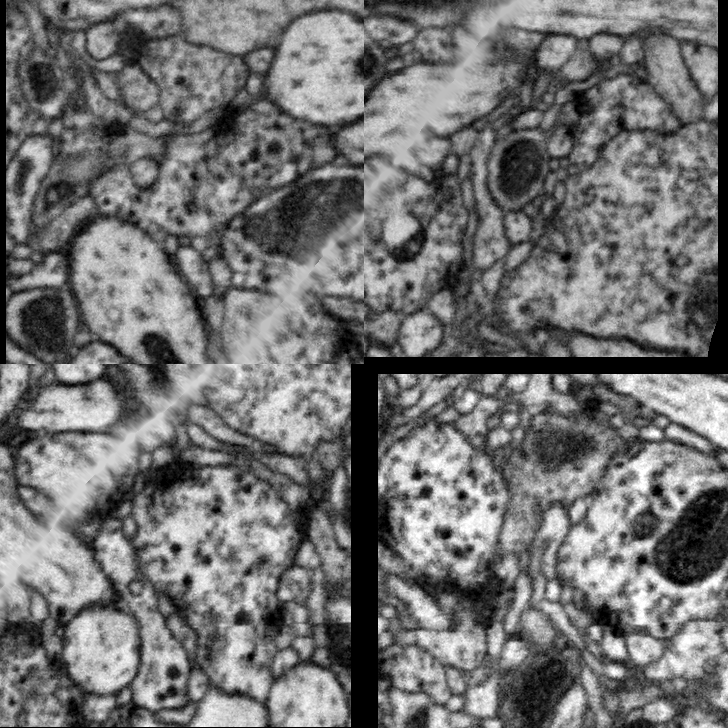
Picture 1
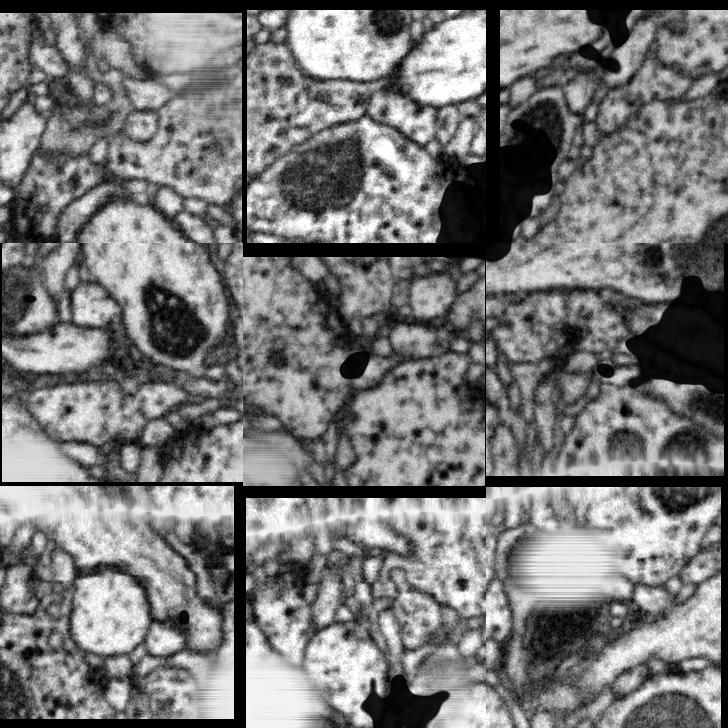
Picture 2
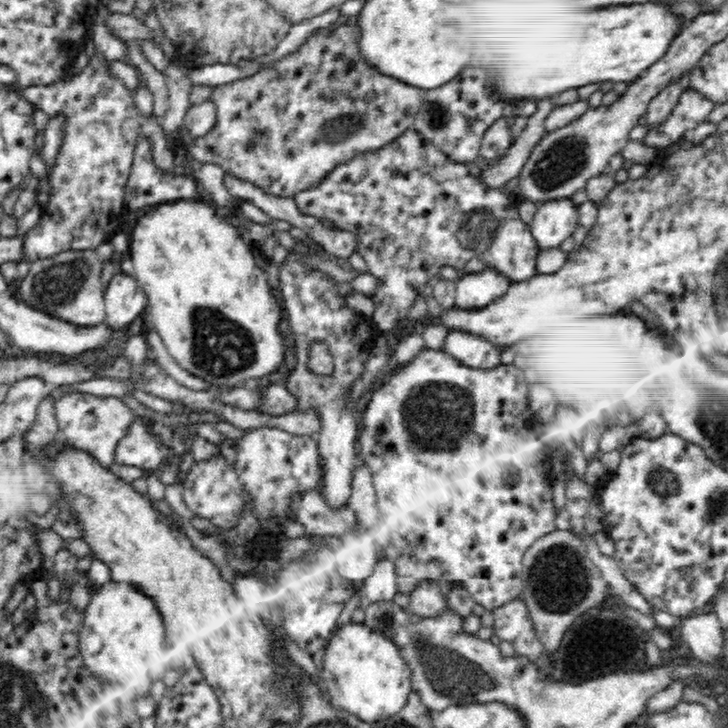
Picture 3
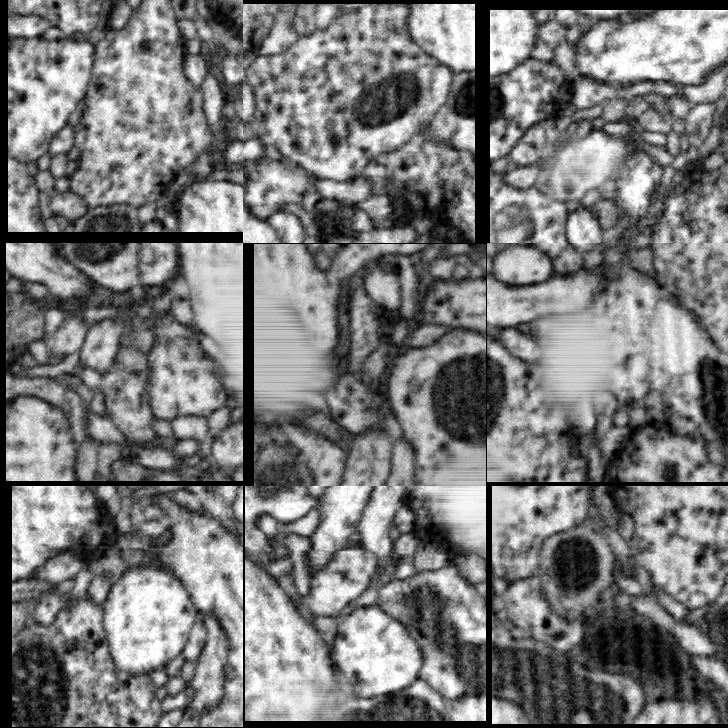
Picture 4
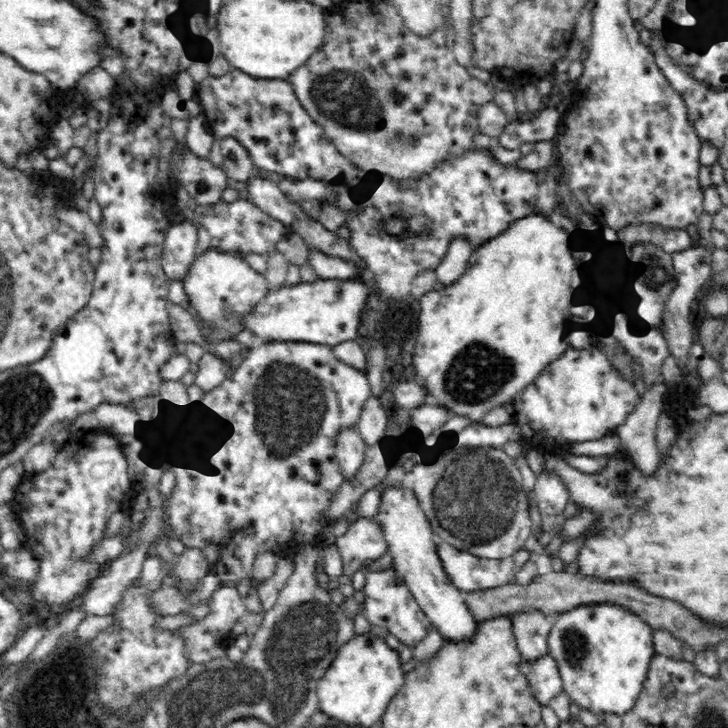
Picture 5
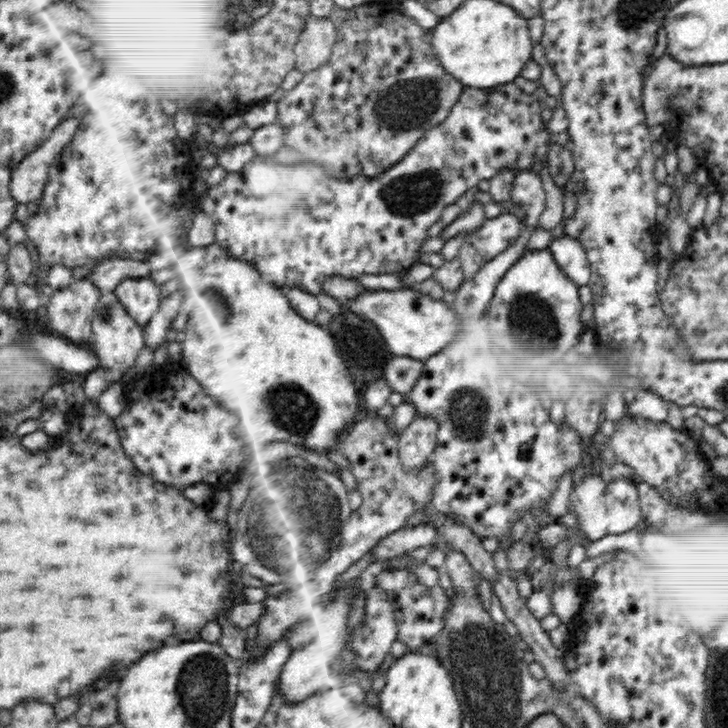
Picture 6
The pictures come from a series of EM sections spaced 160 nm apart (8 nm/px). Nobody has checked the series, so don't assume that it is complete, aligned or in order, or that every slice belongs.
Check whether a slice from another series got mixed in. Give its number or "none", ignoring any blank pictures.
none

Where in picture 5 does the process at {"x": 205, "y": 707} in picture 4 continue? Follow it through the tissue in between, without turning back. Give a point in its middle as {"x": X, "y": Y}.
{"x": 531, "y": 628}

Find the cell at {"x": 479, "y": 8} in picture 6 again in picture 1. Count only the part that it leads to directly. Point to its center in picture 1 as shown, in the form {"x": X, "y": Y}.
{"x": 330, "y": 69}

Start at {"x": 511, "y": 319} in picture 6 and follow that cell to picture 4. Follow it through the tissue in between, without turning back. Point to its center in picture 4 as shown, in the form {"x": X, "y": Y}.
{"x": 518, "y": 264}

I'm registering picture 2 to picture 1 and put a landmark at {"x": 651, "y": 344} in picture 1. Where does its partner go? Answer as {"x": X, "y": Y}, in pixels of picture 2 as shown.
{"x": 656, "y": 288}

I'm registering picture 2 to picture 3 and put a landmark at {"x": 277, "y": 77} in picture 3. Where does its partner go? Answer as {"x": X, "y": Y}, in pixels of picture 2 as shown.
{"x": 220, "y": 83}

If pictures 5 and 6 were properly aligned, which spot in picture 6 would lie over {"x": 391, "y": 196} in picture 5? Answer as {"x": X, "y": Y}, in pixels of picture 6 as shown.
{"x": 356, "y": 214}

